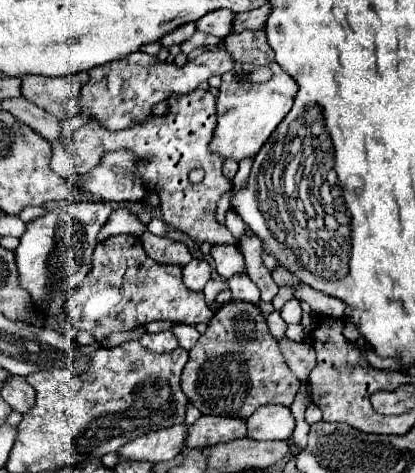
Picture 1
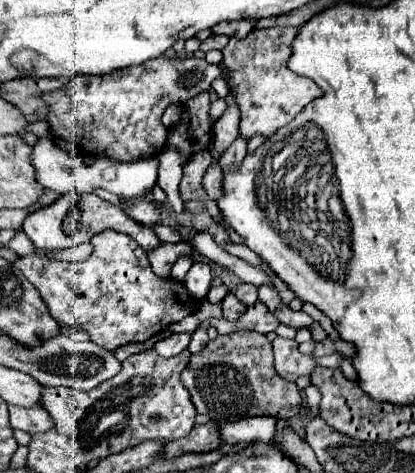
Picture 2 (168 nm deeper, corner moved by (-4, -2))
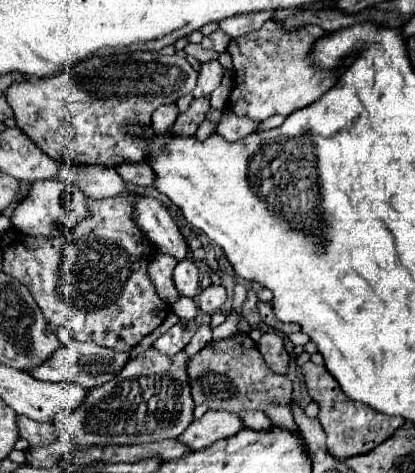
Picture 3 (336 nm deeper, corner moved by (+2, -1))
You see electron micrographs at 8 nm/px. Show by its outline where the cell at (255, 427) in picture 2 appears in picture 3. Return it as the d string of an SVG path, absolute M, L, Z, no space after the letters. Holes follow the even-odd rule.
M207 411L201 419L195 419L189 429L179 437L185 445L189 445L193 451L211 447L215 441L231 437L245 429L241 417L237 413L225 413L225 411Z

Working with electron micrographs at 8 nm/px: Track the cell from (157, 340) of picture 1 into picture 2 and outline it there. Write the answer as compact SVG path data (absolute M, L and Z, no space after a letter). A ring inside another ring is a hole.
M181 332L181 334L171 334L165 340L159 340L153 348L157 350L159 356L169 358L169 356L177 356L179 352L183 352L189 346L191 340L191 332Z

